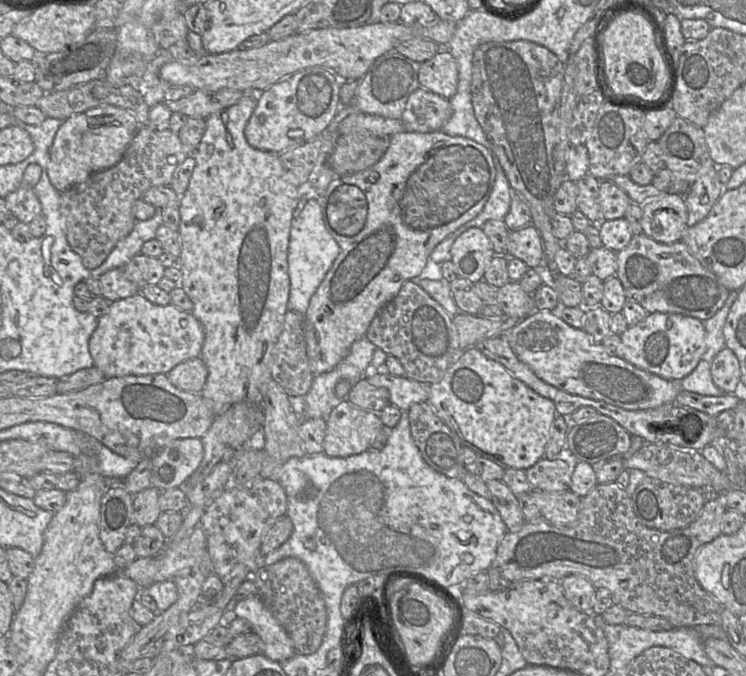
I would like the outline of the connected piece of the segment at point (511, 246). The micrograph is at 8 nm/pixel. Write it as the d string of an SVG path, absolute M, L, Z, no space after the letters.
M526 225L511 231L507 239L507 255L522 260L529 268L539 268L544 263L544 247L537 229Z

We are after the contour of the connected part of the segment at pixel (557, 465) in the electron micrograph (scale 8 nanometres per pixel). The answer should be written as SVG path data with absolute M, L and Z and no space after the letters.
M543 457L526 470L532 489L555 493L570 490L572 474L568 464L559 458L549 460Z

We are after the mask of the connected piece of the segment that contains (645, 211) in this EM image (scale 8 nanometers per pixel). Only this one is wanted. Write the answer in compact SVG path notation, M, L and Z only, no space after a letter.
M663 192L642 205L643 234L665 244L682 241L687 226L684 196Z

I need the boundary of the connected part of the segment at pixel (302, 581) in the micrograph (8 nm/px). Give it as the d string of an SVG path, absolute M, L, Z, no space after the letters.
M289 557L259 568L251 577L256 584L257 595L291 638L296 653L315 653L325 636L328 616L324 597L305 564Z

